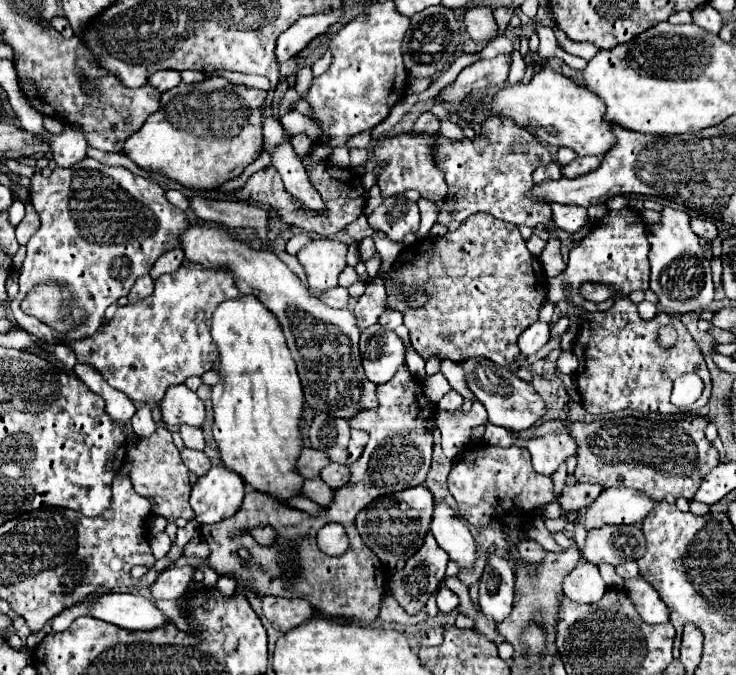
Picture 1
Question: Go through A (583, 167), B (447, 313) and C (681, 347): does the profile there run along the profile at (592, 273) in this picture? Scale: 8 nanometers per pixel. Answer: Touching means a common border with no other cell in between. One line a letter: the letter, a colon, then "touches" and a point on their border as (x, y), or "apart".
A: apart
B: touches (546, 289)
C: touches (604, 310)

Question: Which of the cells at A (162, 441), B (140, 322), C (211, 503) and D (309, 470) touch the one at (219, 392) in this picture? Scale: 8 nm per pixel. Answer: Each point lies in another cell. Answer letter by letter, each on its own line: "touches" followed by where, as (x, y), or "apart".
A: apart
B: touches (210, 328)
C: touches (235, 472)
D: touches (295, 465)

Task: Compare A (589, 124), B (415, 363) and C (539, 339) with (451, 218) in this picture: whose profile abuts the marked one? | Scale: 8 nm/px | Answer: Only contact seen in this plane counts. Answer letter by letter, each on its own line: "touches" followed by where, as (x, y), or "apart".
A: touches (522, 127)
B: apart
C: apart

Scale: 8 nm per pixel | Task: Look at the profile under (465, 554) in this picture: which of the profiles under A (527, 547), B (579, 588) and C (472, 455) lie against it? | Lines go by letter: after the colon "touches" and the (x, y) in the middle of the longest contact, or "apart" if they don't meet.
A: apart
B: apart
C: touches (461, 517)

